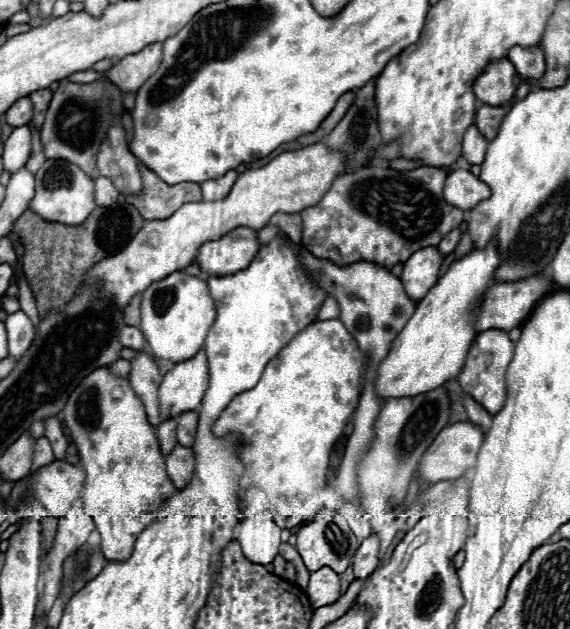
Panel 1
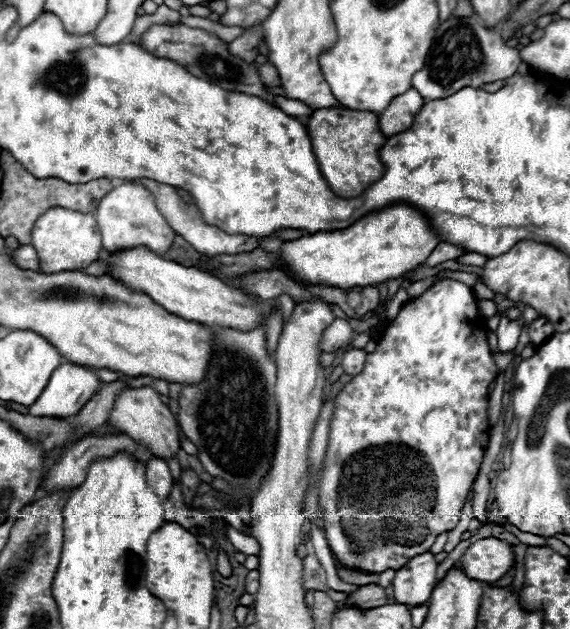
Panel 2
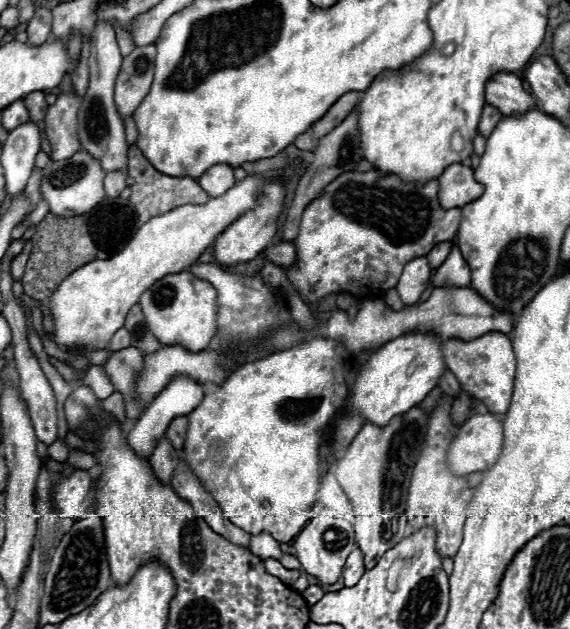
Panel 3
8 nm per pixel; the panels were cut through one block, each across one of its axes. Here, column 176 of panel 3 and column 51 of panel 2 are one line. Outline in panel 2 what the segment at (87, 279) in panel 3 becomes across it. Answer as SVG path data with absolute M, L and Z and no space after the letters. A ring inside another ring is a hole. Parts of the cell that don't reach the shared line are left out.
M54 206L46 210L32 228L32 246L38 252L40 260L40 272L52 274L52 272L74 272L80 268L86 268L94 260L98 260L102 242L100 242L100 230L96 226L94 214L84 214L78 210L68 210Z

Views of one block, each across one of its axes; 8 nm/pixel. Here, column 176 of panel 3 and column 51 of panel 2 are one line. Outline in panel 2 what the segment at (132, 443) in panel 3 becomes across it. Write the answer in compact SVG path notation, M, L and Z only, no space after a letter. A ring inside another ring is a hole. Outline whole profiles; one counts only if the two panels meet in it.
M60 364L52 372L52 376L50 376L44 392L38 396L38 400L32 406L28 406L28 412L32 412L32 416L74 416L98 392L100 384L102 382L96 376L96 370L78 366L78 364Z

